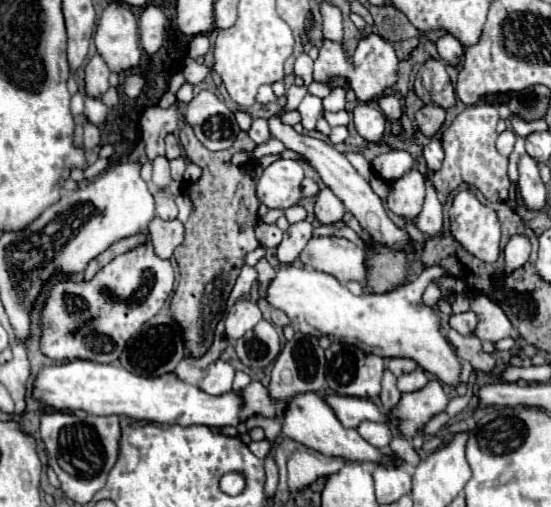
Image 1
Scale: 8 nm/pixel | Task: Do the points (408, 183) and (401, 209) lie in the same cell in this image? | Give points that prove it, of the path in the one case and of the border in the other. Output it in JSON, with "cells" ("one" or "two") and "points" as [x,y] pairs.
{"cells":"one","points":[[402,196]]}

